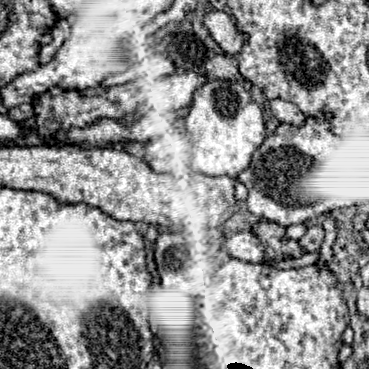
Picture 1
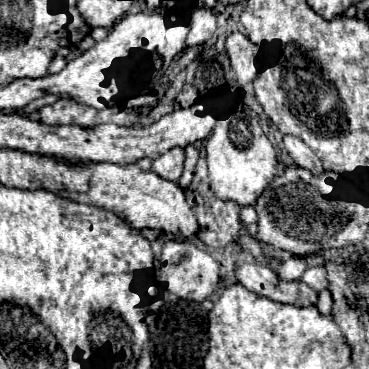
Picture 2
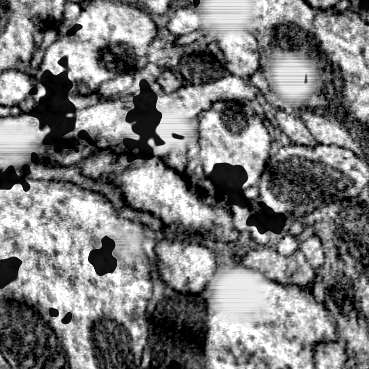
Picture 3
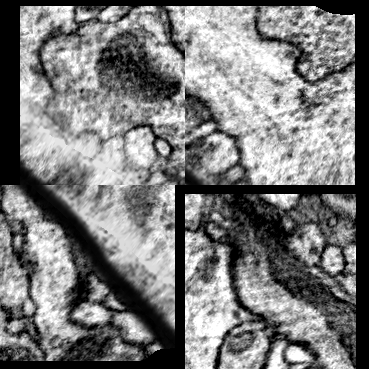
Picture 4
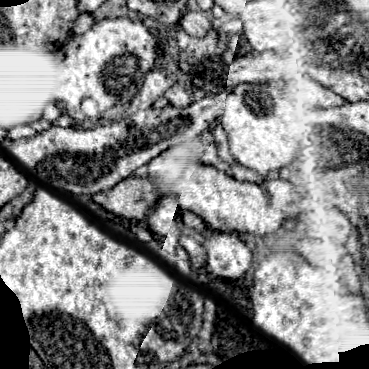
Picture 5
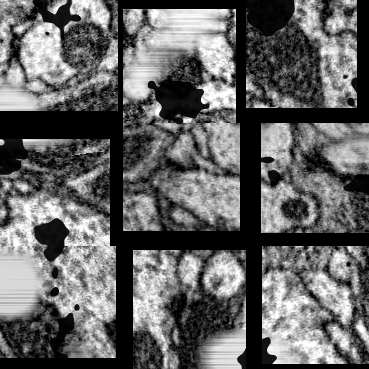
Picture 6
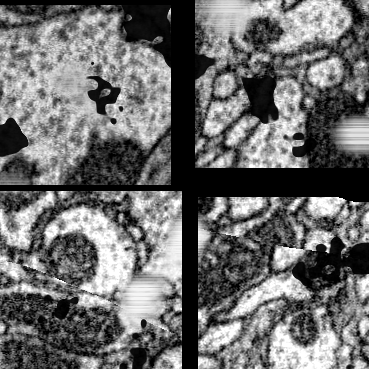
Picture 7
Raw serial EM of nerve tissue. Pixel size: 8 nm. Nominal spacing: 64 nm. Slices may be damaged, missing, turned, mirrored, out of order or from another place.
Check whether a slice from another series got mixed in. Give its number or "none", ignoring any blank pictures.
4

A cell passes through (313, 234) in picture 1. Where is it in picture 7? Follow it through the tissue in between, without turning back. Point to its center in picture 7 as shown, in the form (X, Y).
(224, 86)

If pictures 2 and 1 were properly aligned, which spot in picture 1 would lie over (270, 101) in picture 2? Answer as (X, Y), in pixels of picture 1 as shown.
(259, 73)

